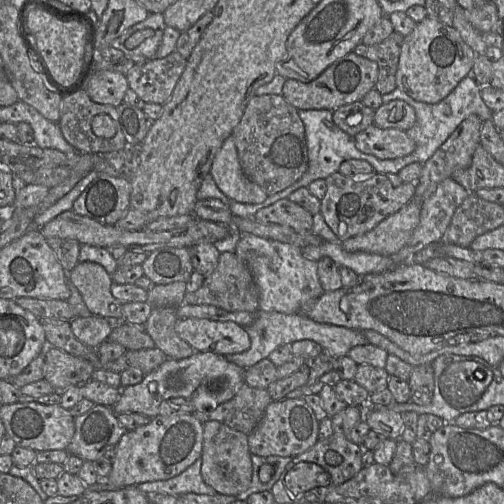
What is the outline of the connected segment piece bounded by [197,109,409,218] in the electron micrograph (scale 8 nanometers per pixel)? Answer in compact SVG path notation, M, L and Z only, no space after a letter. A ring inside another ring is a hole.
M298 109L299 117L301 118L306 133L307 148L308 148L308 169L303 174L303 176L294 184L287 187L281 192L268 196L267 199L259 204L245 204L239 203L236 201L231 201L224 193L217 187L213 177L209 173L203 179L200 188L197 192L197 199L204 200L215 198L221 200L224 204L229 206L230 211L239 217L242 218L254 218L257 211L265 207L270 206L271 204L288 198L291 193L296 191L301 187L308 187L309 184L317 179L326 179L331 174L338 172L340 165L350 159L364 160L367 161L374 169L375 173L378 174L388 174L393 173L397 174L402 168L405 167L405 164L409 163L404 161L404 157L401 159L378 159L377 157L362 153L357 149L354 142L354 137L351 137L349 134L341 130L334 122L332 113L333 111L327 109L312 109L312 110L303 110Z

